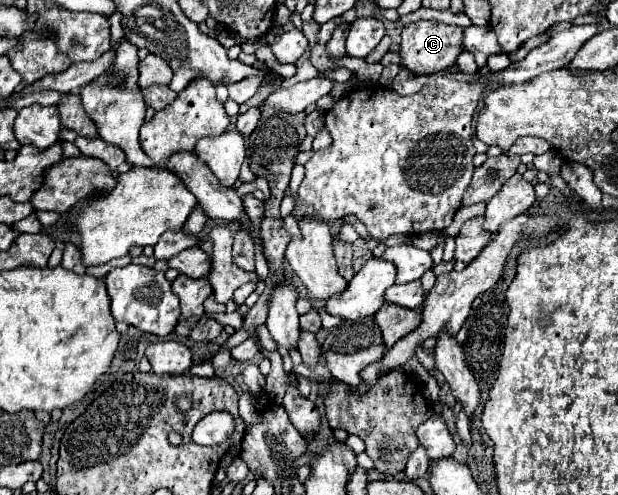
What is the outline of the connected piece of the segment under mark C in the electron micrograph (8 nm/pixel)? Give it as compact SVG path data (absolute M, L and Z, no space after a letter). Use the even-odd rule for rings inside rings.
M419 20L409 24L401 32L401 58L403 64L415 74L433 74L447 70L455 64L457 56L463 52L463 30L459 26L437 24L431 20Z

